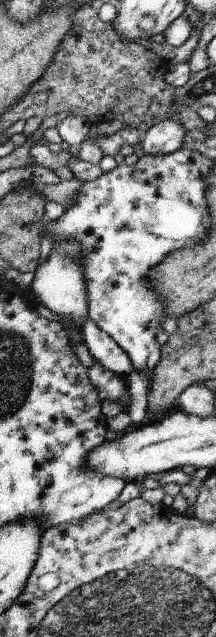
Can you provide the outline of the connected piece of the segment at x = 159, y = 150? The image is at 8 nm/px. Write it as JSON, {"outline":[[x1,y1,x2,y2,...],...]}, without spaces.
{"outline":[[174,119,154,124,144,134,142,150,146,156,168,156,182,147,186,132]]}

